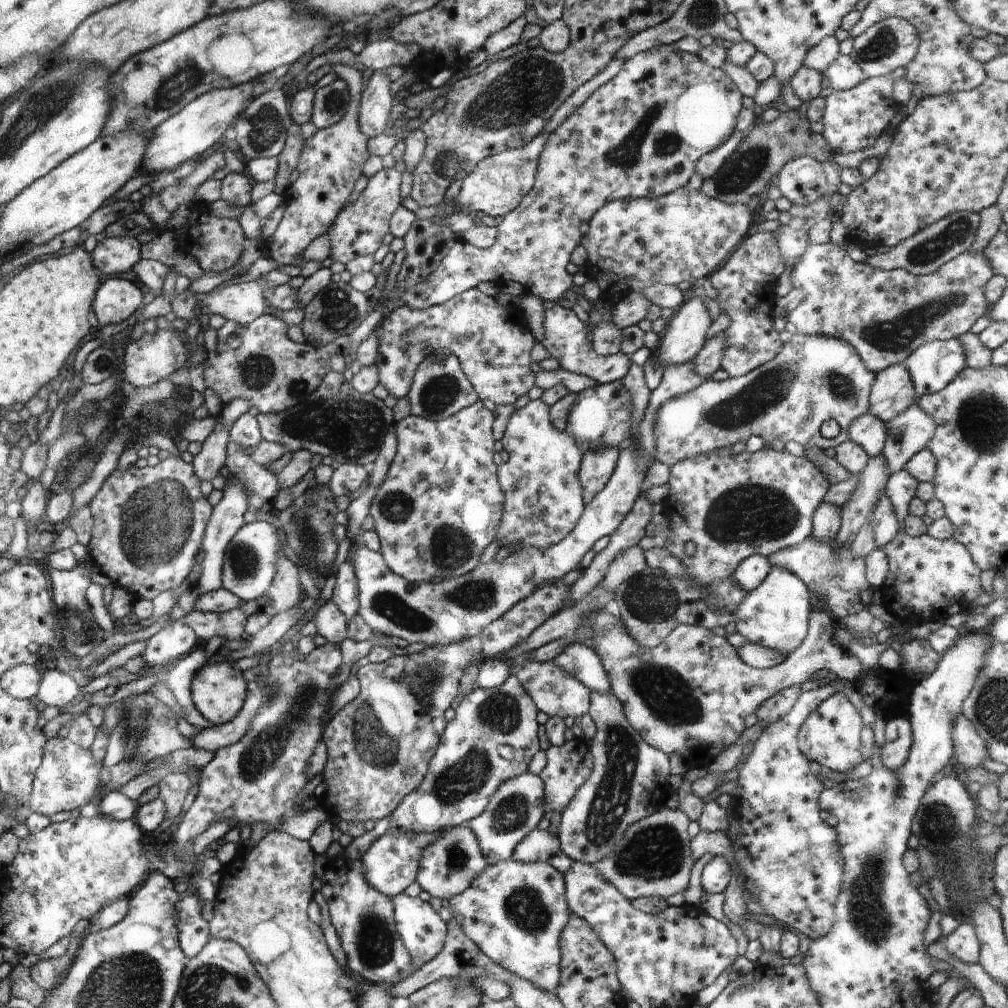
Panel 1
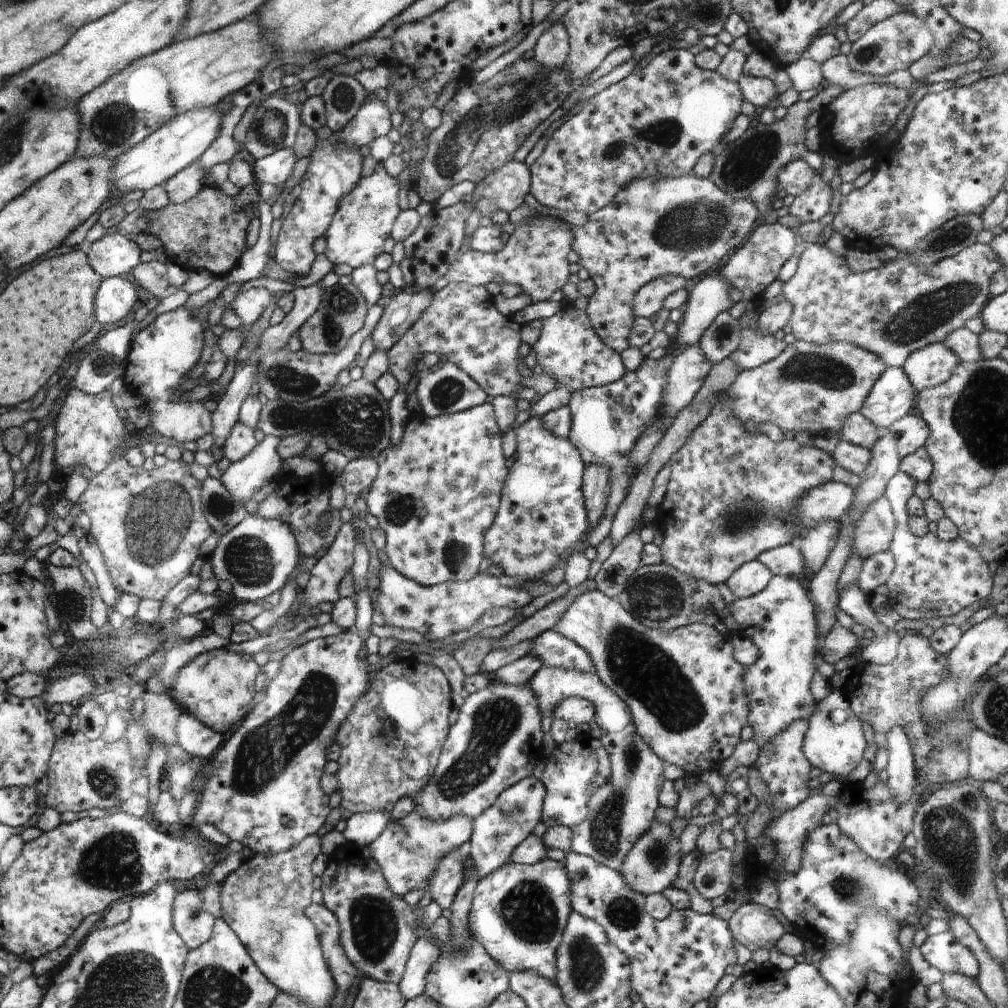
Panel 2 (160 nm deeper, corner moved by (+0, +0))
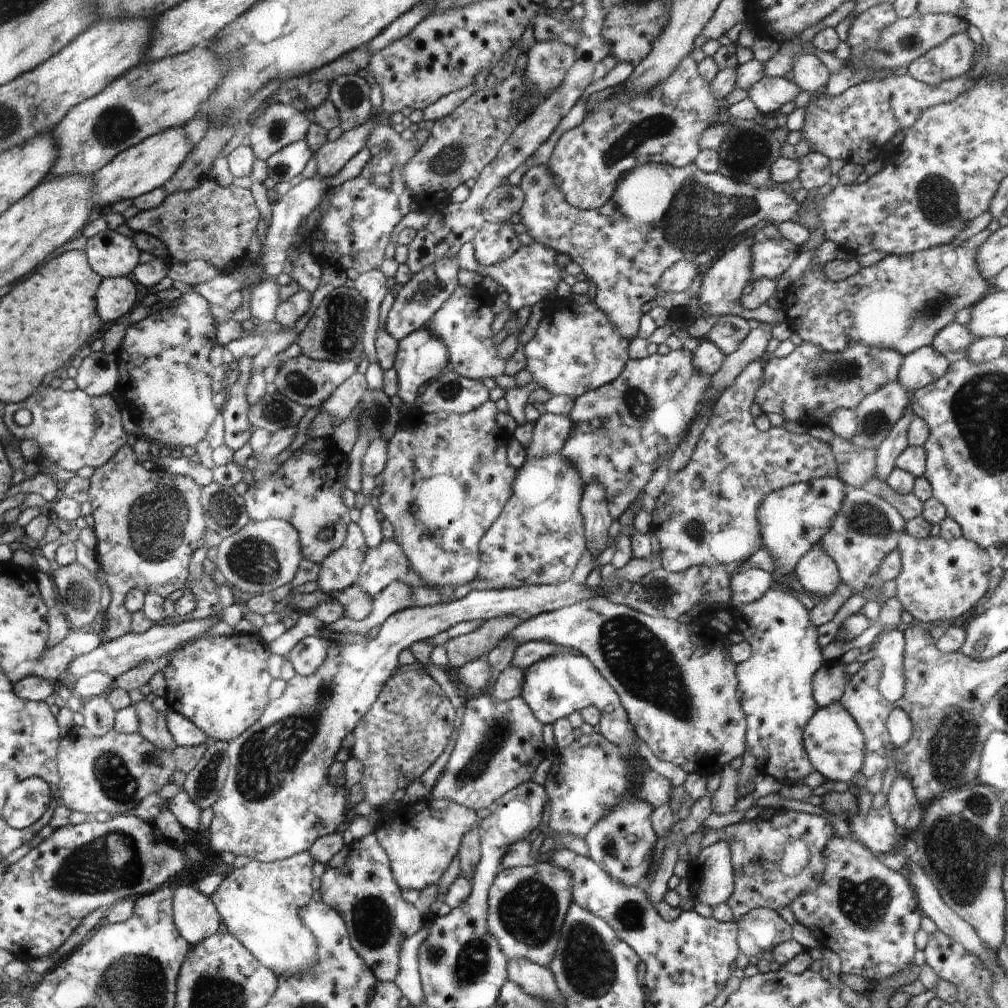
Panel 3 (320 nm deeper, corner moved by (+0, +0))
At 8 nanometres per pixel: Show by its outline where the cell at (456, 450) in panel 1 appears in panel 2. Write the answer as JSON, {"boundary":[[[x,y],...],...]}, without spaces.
{"boundary":[[[482,403],[464,412],[439,417],[427,417],[424,414],[416,413],[411,415],[406,423],[402,438],[396,444],[388,445],[376,457],[379,471],[374,482],[370,485],[368,496],[366,496],[367,506],[369,512],[378,518],[380,528],[386,535],[386,544],[382,550],[389,558],[392,568],[396,569],[402,576],[415,580],[418,584],[432,586],[446,581],[469,581],[480,573],[478,568],[485,557],[483,553],[484,533],[494,522],[501,501],[501,490],[509,471],[509,468],[506,467],[507,458],[504,457],[502,451],[503,434],[496,422],[492,403]]]}

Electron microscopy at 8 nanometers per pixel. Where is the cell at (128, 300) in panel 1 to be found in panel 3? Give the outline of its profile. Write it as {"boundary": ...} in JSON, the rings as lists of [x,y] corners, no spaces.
{"boundary":[[[106,277],[96,291],[97,311],[103,323],[116,322],[133,310],[138,298],[134,282],[127,277]]]}

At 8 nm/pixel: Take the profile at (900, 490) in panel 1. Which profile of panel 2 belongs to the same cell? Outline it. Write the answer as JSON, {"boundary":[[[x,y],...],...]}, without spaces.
{"boundary":[[[899,470],[890,477],[885,488],[884,495],[890,501],[895,520],[889,548],[895,567],[885,584],[889,590],[887,606],[904,620],[909,618],[918,622],[922,618],[943,619],[958,614],[962,608],[988,598],[993,586],[993,575],[980,551],[960,537],[945,541],[930,532],[923,537],[910,532],[907,502],[914,495],[916,483],[915,478]]]}

